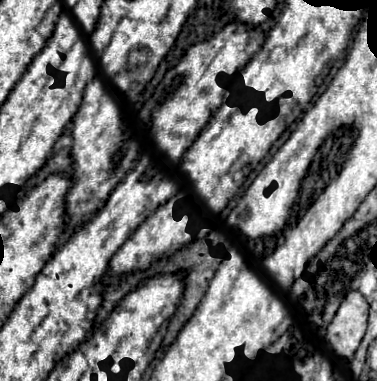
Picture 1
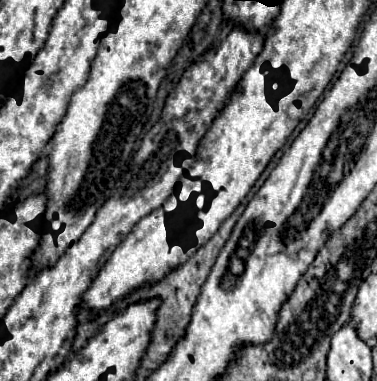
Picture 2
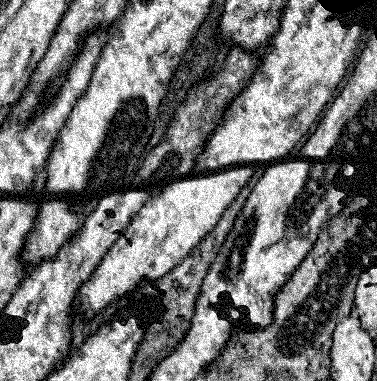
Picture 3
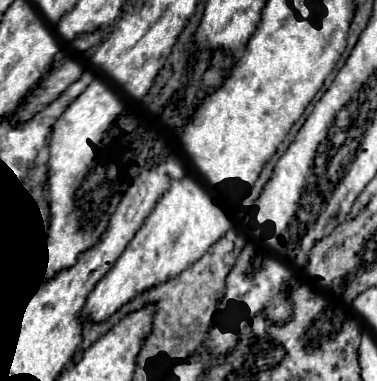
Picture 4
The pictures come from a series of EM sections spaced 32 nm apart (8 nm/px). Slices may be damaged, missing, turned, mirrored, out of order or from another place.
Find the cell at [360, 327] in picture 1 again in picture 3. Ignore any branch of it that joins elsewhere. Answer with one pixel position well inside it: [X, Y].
[372, 297]

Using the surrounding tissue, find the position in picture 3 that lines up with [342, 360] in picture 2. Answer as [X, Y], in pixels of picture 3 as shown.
[342, 353]

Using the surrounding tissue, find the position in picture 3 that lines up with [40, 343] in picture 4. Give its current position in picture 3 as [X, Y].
[25, 349]

